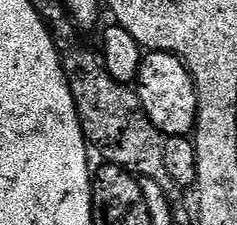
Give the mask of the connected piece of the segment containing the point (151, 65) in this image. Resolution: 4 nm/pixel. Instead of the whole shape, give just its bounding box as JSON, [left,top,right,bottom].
[135,50,198,136]

